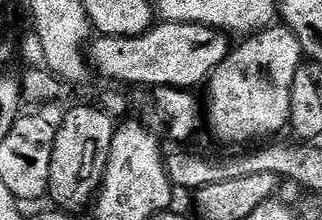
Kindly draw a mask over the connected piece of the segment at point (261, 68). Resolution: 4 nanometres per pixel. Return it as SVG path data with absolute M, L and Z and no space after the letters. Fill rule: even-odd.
M268 25L261 31L254 32L244 38L240 47L236 46L228 55L226 61L206 80L207 103L205 99L205 123L211 126L211 131L223 143L255 143L258 139L267 139L279 130L286 128L291 121L291 90L293 77L301 70L305 56L301 41L285 25Z

